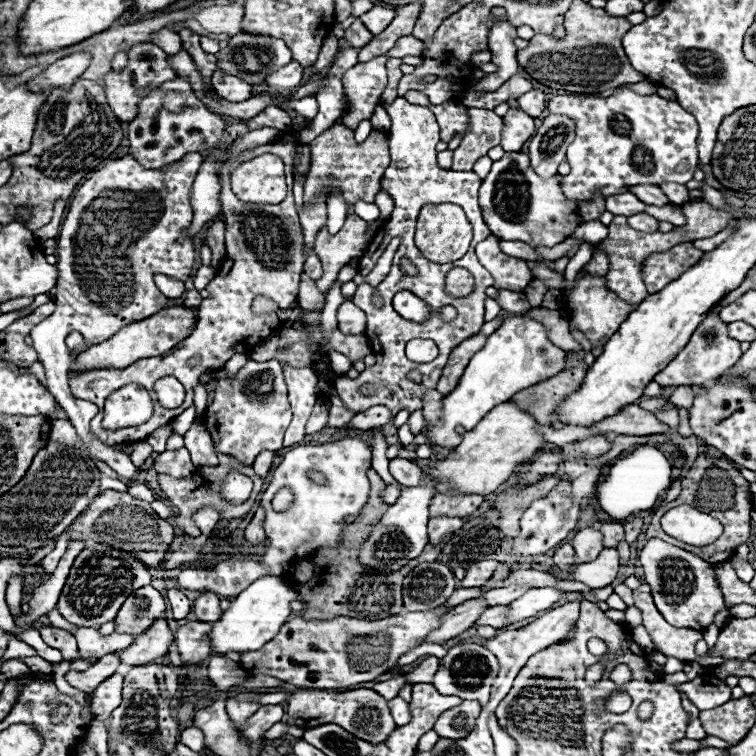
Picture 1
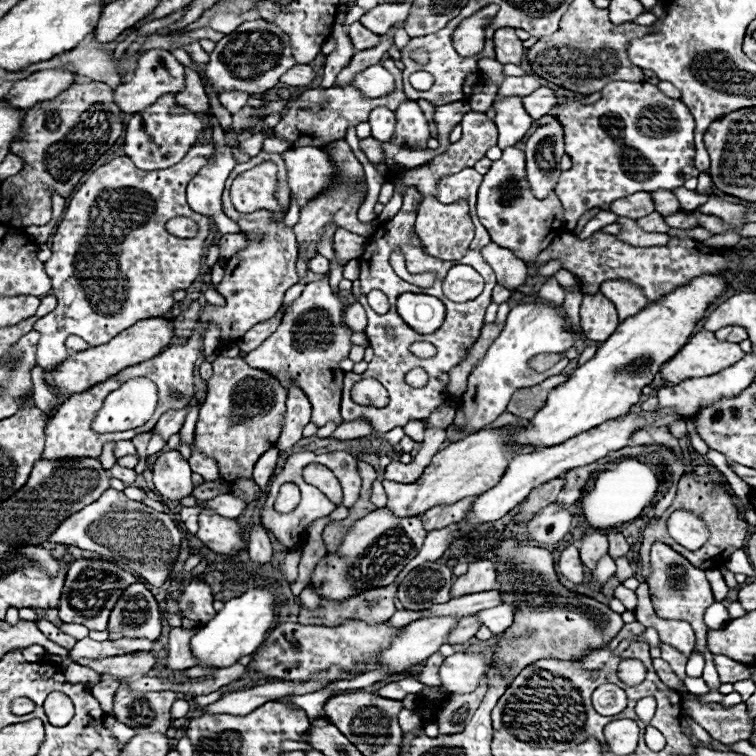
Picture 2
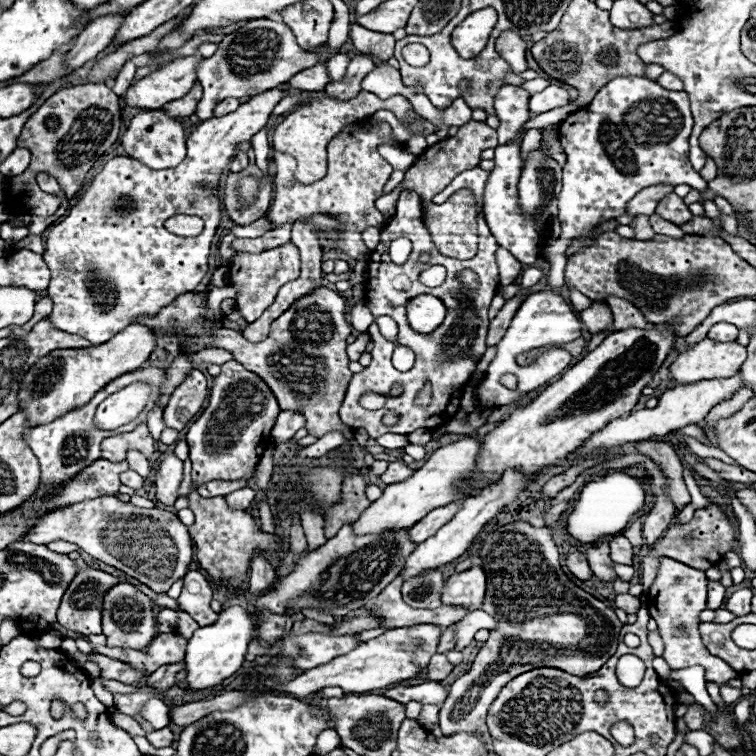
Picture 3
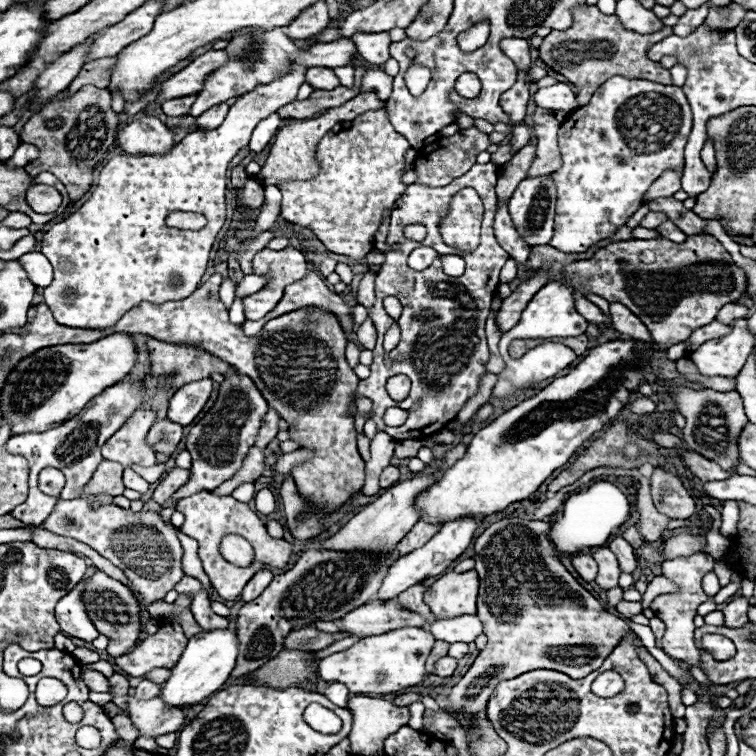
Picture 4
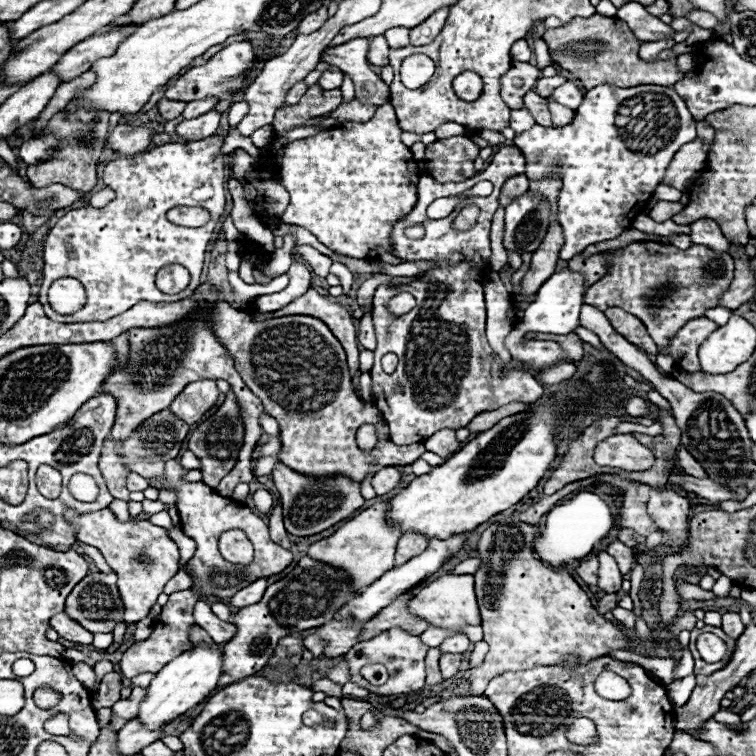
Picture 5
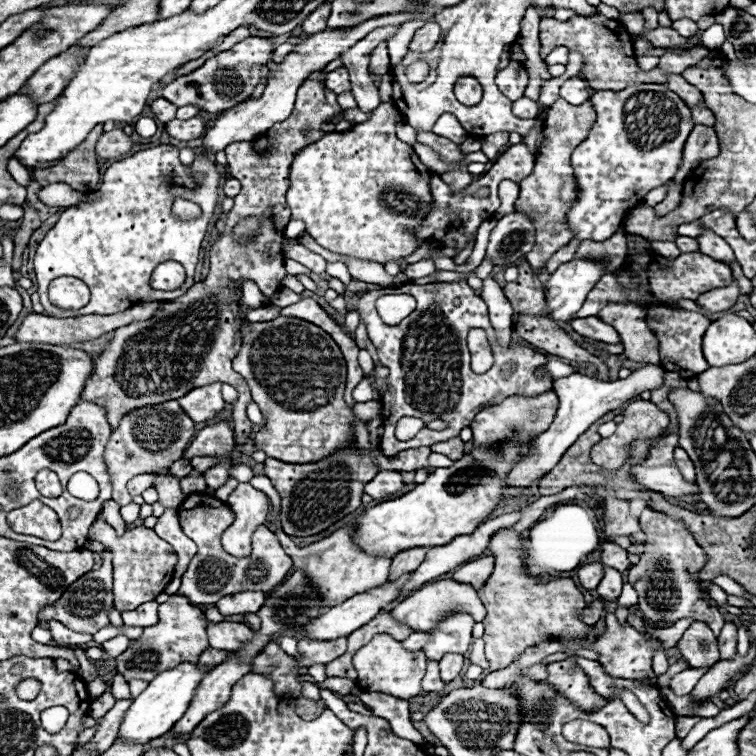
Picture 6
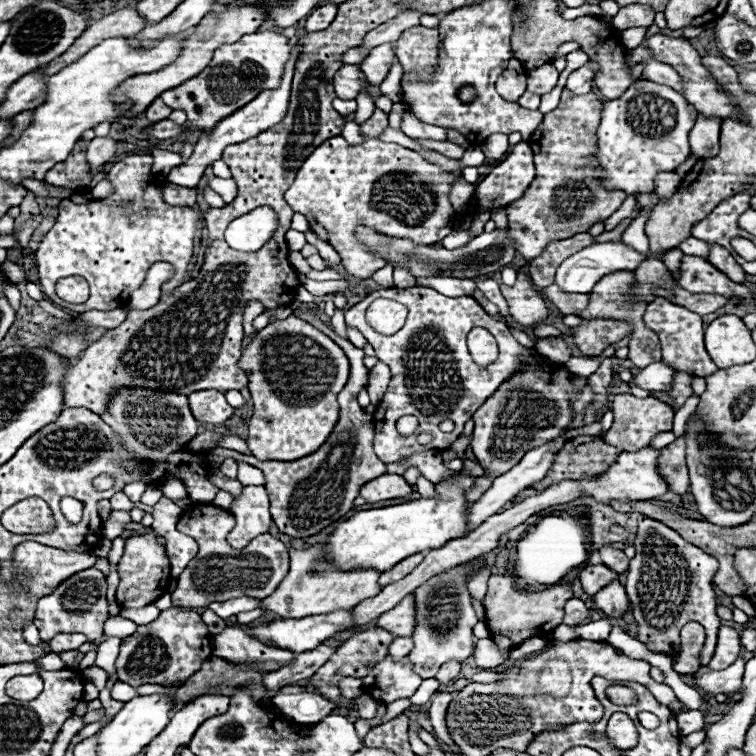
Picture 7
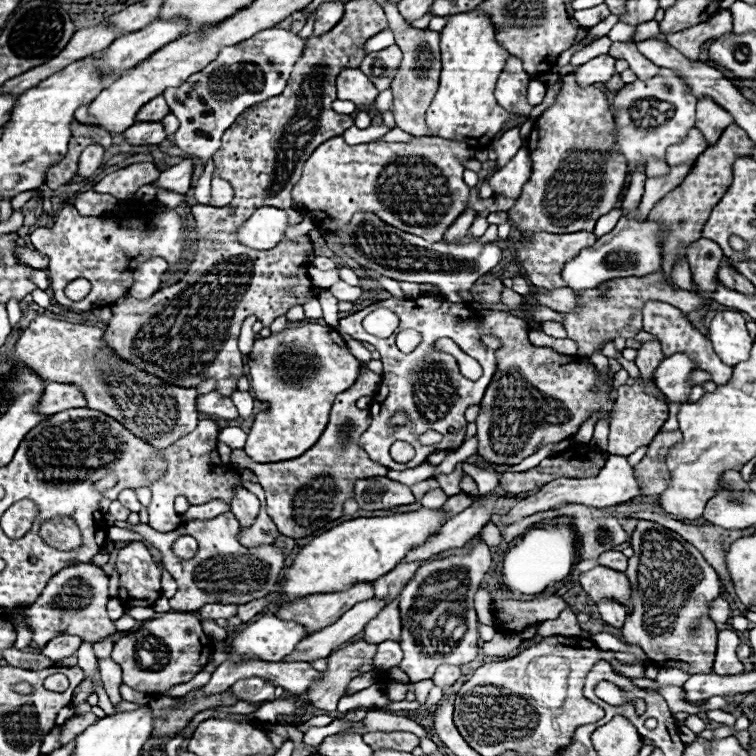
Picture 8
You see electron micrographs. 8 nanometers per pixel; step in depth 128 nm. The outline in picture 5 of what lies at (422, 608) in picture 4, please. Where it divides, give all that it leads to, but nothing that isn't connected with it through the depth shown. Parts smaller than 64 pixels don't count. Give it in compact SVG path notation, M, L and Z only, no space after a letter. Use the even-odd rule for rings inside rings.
M402 594L388 608L384 608L372 620L368 620L360 632L360 640L370 640L372 636L378 636L380 632L386 632L392 626L398 626L400 630L404 630L412 636L420 636L420 632L424 632L424 628L428 628L428 624L424 624L420 618L416 618L408 612L410 598L412 598L410 594Z

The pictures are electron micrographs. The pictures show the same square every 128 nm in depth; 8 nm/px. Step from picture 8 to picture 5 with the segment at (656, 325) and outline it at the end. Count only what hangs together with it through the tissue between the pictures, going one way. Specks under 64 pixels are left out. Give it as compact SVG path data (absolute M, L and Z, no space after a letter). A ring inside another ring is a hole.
M692 318L688 324L682 326L682 330L676 332L676 336L670 340L666 348L660 350L660 354L674 358L676 368L684 372L700 372L700 362L698 358L698 348L700 344L708 338L710 332L714 332L718 324L714 324L708 318Z

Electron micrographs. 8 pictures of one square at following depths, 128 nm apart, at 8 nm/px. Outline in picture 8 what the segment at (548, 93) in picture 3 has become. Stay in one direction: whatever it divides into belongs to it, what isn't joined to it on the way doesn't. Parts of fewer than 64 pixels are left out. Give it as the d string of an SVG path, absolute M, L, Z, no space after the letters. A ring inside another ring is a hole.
M608 54L596 56L590 62L578 66L576 70L576 80L580 86L590 86L590 84L598 84L598 82L608 82L614 74L614 58Z

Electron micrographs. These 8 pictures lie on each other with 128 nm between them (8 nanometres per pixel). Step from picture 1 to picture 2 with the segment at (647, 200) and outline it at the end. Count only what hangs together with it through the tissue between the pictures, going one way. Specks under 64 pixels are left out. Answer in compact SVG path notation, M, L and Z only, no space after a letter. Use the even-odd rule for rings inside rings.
M656 190L656 192L652 192L652 198L654 198L654 204L656 204L656 212L660 212L662 216L670 216L670 214L682 212L682 206L680 206L678 198L674 196L674 192Z

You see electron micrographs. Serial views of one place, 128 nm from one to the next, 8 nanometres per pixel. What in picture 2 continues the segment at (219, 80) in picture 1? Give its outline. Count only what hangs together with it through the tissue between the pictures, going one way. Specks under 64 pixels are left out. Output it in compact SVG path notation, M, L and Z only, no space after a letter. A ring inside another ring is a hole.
M222 92L218 98L220 98L220 104L230 114L236 114L248 102L248 94L244 94L244 92Z

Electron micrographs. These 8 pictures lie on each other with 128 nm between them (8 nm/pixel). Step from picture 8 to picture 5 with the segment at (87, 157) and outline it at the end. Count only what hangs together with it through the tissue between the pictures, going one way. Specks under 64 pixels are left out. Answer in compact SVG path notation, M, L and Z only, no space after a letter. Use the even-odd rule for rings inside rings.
M118 124L106 140L106 146L120 154L138 154L148 148L152 142L152 130L146 126L130 126Z

